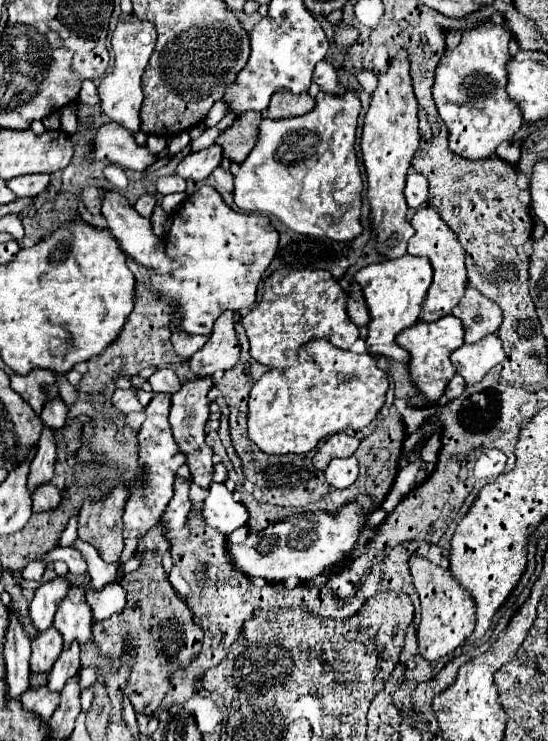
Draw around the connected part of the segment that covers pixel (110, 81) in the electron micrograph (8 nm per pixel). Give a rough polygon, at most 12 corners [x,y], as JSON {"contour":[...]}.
{"contour":[[122,15],[102,111],[140,131],[140,77],[156,45],[150,21]]}

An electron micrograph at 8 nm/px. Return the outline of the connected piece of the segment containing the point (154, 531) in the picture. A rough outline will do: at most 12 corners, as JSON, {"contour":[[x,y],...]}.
{"contour":[[158,523],[122,577],[124,613],[98,621],[104,657],[136,663],[128,699],[152,715],[174,671],[200,653],[202,629],[172,589]]}

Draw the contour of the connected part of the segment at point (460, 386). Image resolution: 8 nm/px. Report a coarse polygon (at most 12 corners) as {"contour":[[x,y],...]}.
{"contour":[[456,373],[444,395],[452,401],[462,395],[466,381]]}

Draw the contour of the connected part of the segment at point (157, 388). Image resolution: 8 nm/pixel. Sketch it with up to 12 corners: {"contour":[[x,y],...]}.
{"contour":[[172,369],[150,379],[154,393],[176,393],[180,381]]}

